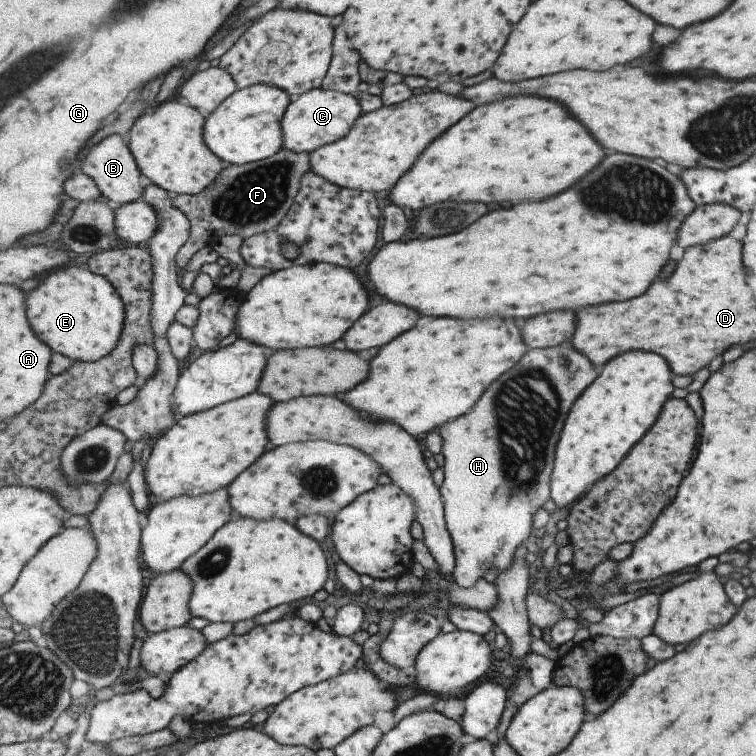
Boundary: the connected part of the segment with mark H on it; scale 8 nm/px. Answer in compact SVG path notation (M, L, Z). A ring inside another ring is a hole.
M567 343L530 349L521 364L513 368L513 372L501 376L501 380L497 380L497 384L493 384L493 388L481 396L481 404L477 404L473 412L440 426L439 432L445 440L442 452L445 458L444 481L440 490L457 558L452 581L463 588L473 588L493 568L501 573L513 566L517 548L533 534L535 514L552 498L555 450L560 443L569 410L572 412L576 400L596 382L601 371L583 354ZM529 398L537 410L527 410L523 414L523 404L529 404Z

